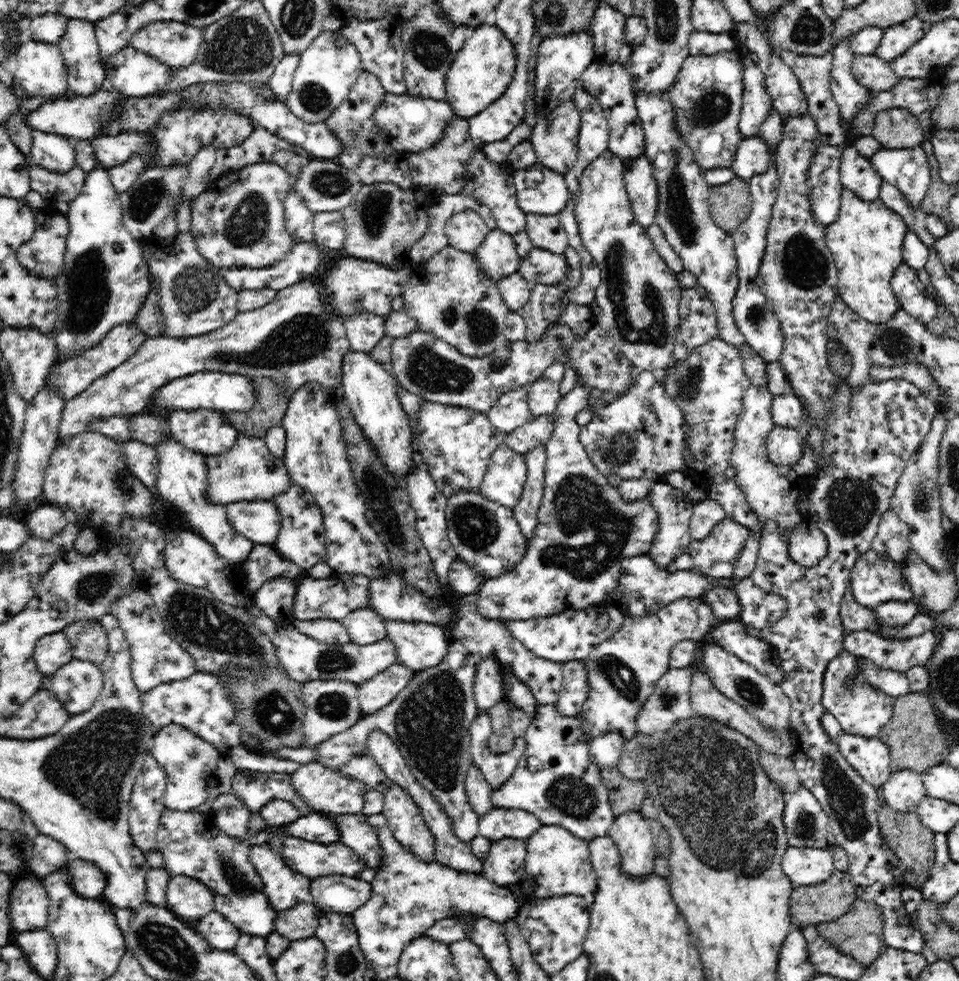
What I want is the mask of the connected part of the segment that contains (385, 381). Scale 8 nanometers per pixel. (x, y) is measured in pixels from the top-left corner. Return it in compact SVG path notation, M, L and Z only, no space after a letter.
M346 352L342 362L342 383L344 383L344 402L353 413L355 423L362 429L368 441L376 446L380 461L386 469L405 480L405 476L415 467L416 449L410 419L404 412L397 396L397 381L384 370L370 353Z

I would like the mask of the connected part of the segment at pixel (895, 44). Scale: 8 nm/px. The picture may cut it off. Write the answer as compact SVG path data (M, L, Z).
M912 17L905 22L884 29L883 38L875 55L890 62L904 54L915 42L930 30L931 25Z

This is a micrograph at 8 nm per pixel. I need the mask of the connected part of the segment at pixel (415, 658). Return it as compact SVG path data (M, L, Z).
M384 622L387 638L396 647L398 662L413 671L440 664L448 652L446 627L427 622Z

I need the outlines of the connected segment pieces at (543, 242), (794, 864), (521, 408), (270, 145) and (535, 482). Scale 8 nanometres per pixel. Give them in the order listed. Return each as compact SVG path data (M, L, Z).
M526 213L525 231L536 248L563 254L569 247L558 215Z
M789 847L783 854L784 875L799 885L826 882L835 872L831 850Z
M528 385L517 390L512 390L502 394L485 414L490 423L500 432L511 434L520 426L533 420L533 415L529 412Z
M256 127L240 144L216 150L216 162L209 172L209 178L212 178L212 182L227 172L237 171L248 165L271 162L272 156L278 150L293 151L307 159L314 159L302 146L284 140L264 127Z
M545 444L525 454L527 479L520 501L511 509L525 540L530 541L538 524L537 514L544 494L544 469L547 454Z

